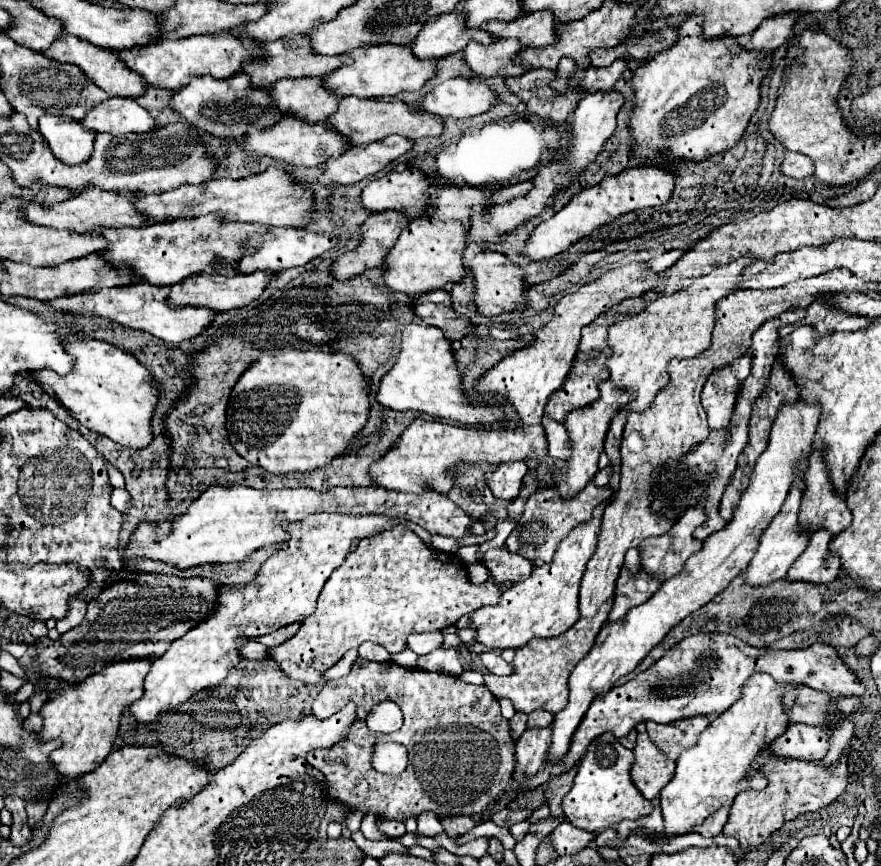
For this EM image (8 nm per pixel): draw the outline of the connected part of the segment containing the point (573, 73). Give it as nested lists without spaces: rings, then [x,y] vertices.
[[[563,59],[557,67],[557,77],[549,83],[551,89],[565,95],[569,91],[583,91],[583,93],[597,93],[597,91],[613,91],[613,85],[625,71],[625,61],[617,59],[611,67],[605,69],[579,69],[571,59]]]

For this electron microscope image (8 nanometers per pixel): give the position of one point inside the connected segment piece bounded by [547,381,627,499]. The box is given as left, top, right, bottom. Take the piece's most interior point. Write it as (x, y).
(586, 429)

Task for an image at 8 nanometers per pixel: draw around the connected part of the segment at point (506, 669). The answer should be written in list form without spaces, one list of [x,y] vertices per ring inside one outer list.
[[[483,651],[483,653],[477,653],[481,663],[495,675],[509,675],[511,673],[511,665],[505,663],[495,651]]]

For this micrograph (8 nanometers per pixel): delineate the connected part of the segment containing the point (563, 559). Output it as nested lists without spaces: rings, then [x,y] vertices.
[[[607,503],[597,505],[593,511],[593,517],[579,527],[575,527],[557,547],[557,553],[551,563],[543,563],[533,569],[529,579],[523,583],[511,585],[501,597],[497,605],[481,607],[479,611],[467,613],[463,619],[459,619],[455,625],[461,627],[473,627],[477,629],[475,641],[491,647],[491,649],[505,649],[505,647],[521,647],[533,637],[555,637],[559,633],[565,633],[575,621],[579,619],[579,607],[577,607],[577,593],[579,593],[579,581],[585,571],[587,561],[593,557],[599,533],[601,533],[601,517]]]

